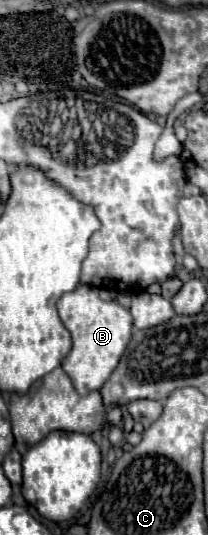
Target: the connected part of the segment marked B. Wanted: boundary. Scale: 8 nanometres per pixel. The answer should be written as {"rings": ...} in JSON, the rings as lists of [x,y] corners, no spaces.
{"rings":[[[79,285],[75,291],[65,293],[57,303],[57,311],[63,325],[73,335],[73,349],[63,359],[61,367],[71,377],[71,383],[75,385],[79,395],[99,391],[101,385],[109,379],[109,375],[117,367],[131,339],[133,327],[131,313],[117,301],[103,301],[97,295],[97,289],[91,285]]]}

